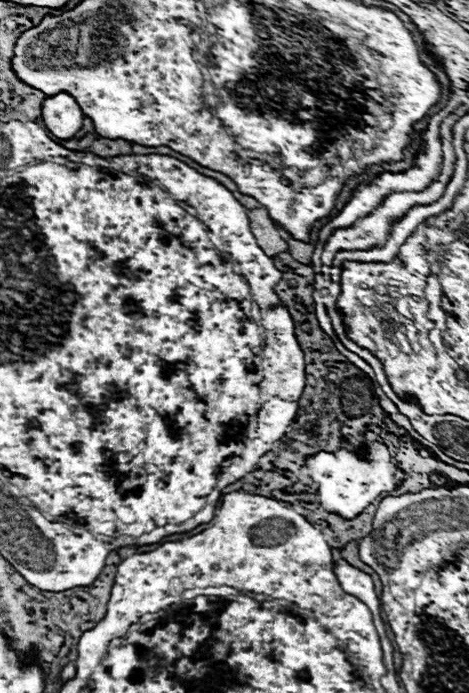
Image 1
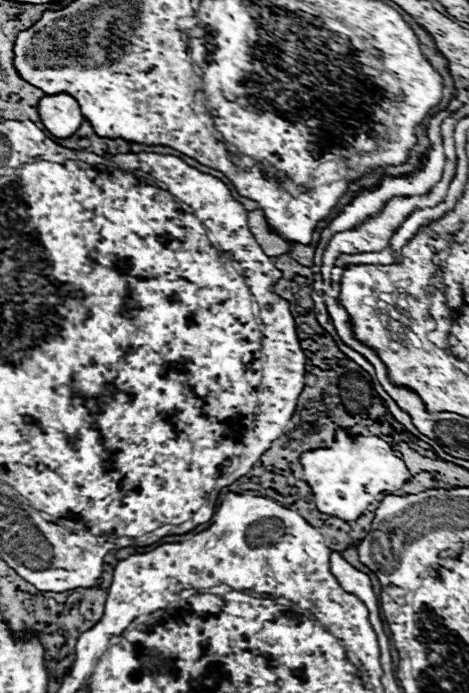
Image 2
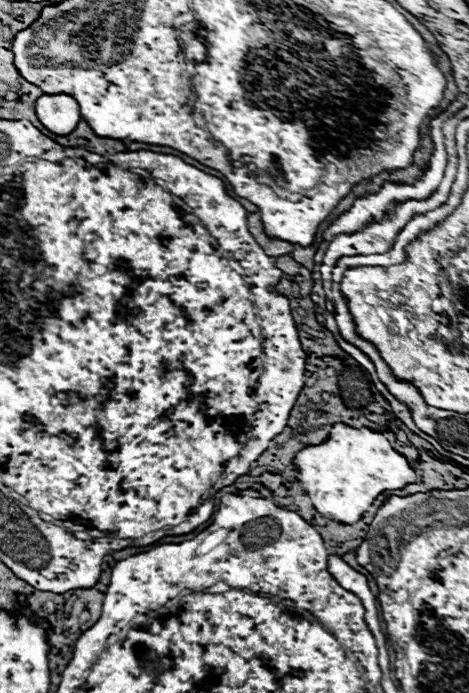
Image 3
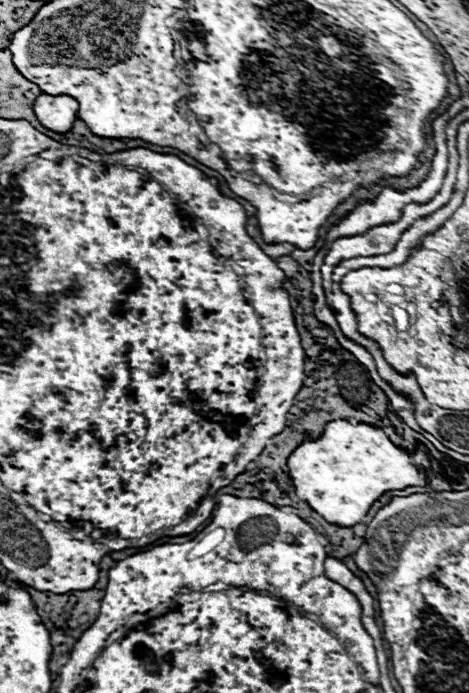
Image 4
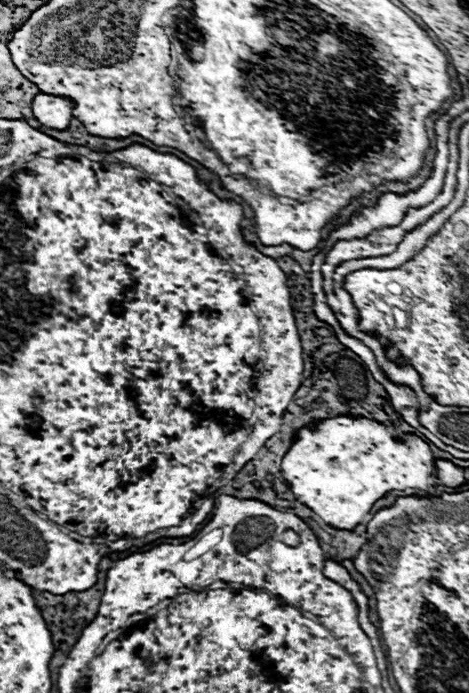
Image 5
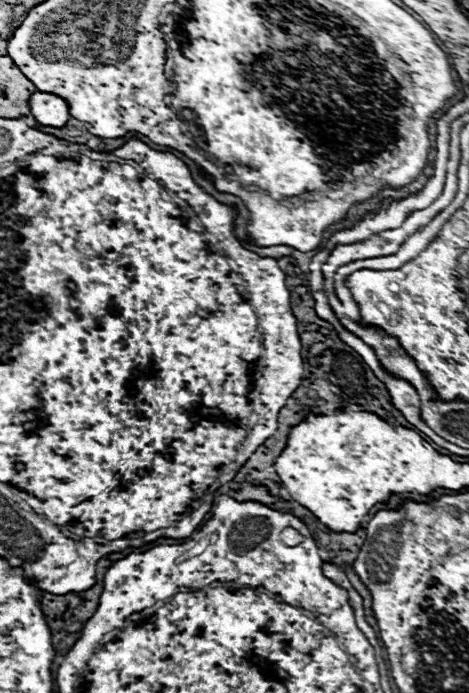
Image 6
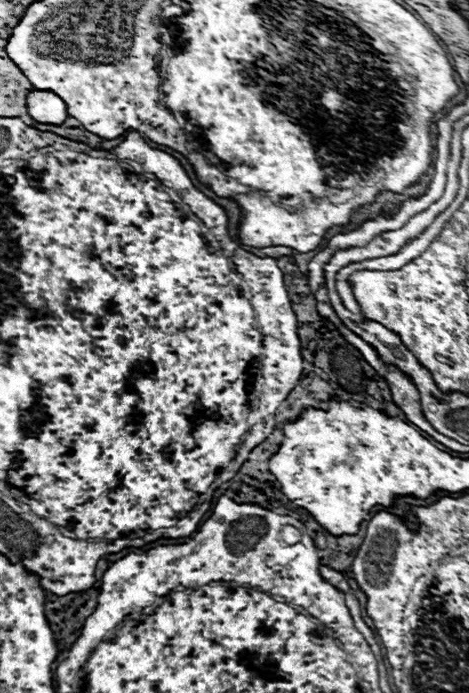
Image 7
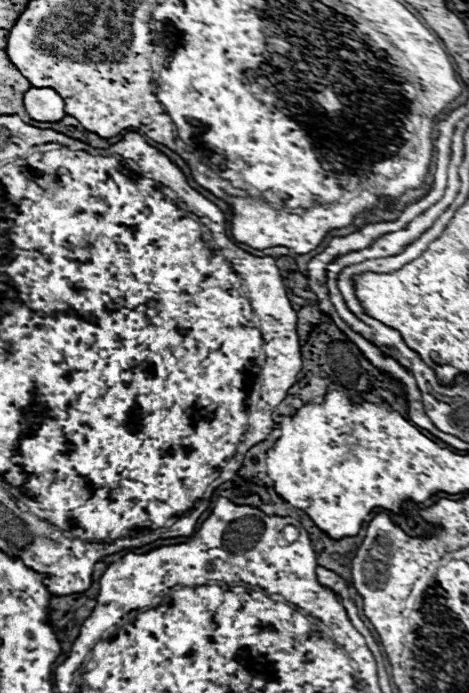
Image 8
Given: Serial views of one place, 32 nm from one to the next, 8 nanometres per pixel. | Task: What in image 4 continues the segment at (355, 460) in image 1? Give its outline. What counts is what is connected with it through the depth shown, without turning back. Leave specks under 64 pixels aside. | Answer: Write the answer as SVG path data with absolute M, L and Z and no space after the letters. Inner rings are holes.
M332 420L326 424L320 438L312 440L306 436L306 440L288 456L286 470L296 488L298 498L306 500L310 508L318 512L326 522L342 528L352 528L354 524L362 522L372 502L376 502L384 492L396 488L404 490L408 486L426 486L426 468L422 464L426 458L430 458L430 450L420 442L414 446L414 452L408 452L406 448L394 446L386 436L384 428L366 422L352 424L348 420Z

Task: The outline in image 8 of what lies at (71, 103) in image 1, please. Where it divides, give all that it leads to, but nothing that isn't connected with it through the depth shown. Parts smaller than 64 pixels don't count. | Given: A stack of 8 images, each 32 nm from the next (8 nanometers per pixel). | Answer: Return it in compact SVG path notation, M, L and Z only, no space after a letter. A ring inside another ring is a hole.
M30 86L24 92L26 112L40 122L58 122L64 116L64 100L52 88Z

